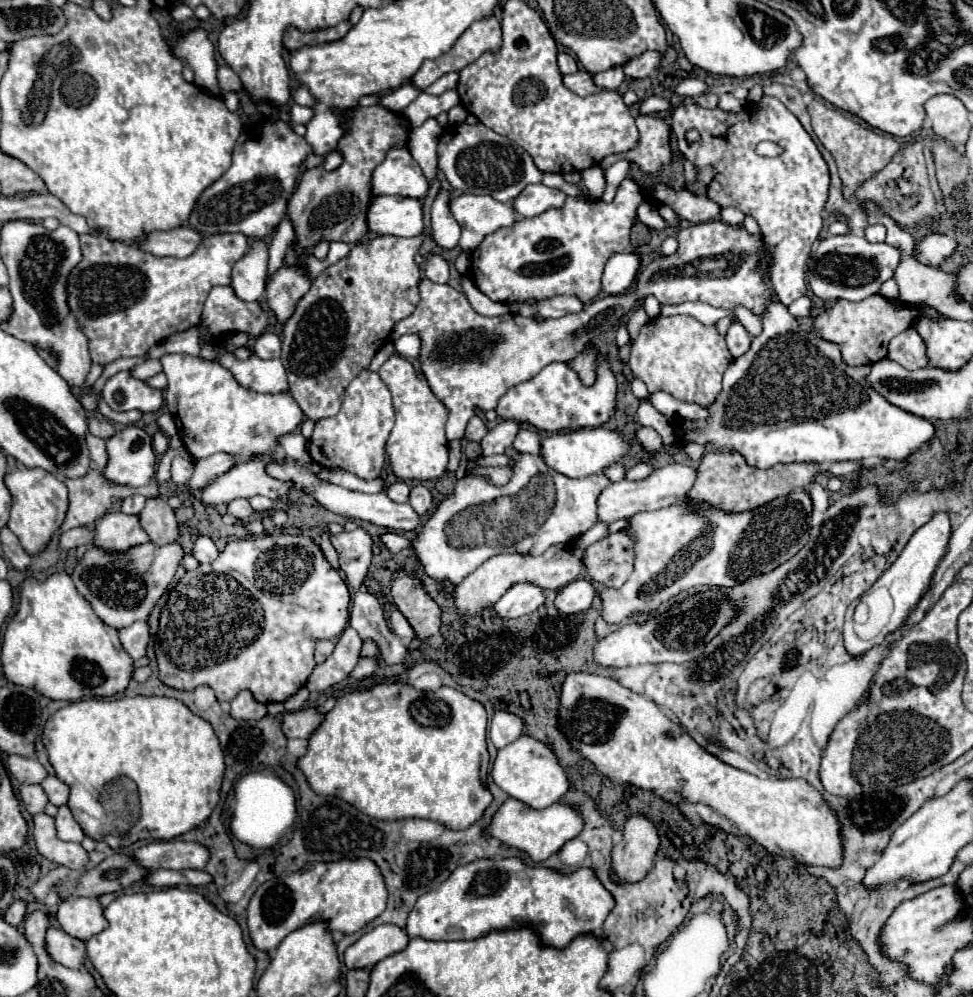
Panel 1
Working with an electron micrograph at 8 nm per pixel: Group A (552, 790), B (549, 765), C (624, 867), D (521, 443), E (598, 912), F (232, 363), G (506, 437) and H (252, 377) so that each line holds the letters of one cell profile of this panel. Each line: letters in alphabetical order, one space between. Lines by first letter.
A B
C
D
E
F H
G

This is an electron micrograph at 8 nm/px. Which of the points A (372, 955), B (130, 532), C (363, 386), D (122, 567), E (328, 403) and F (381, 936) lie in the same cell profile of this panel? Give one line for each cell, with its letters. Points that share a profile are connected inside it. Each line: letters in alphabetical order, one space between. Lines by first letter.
A F
B
C
D
E

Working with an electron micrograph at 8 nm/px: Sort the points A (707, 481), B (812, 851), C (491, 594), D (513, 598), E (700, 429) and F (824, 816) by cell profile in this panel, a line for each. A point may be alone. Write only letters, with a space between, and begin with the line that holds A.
A
B F
C
D
E

